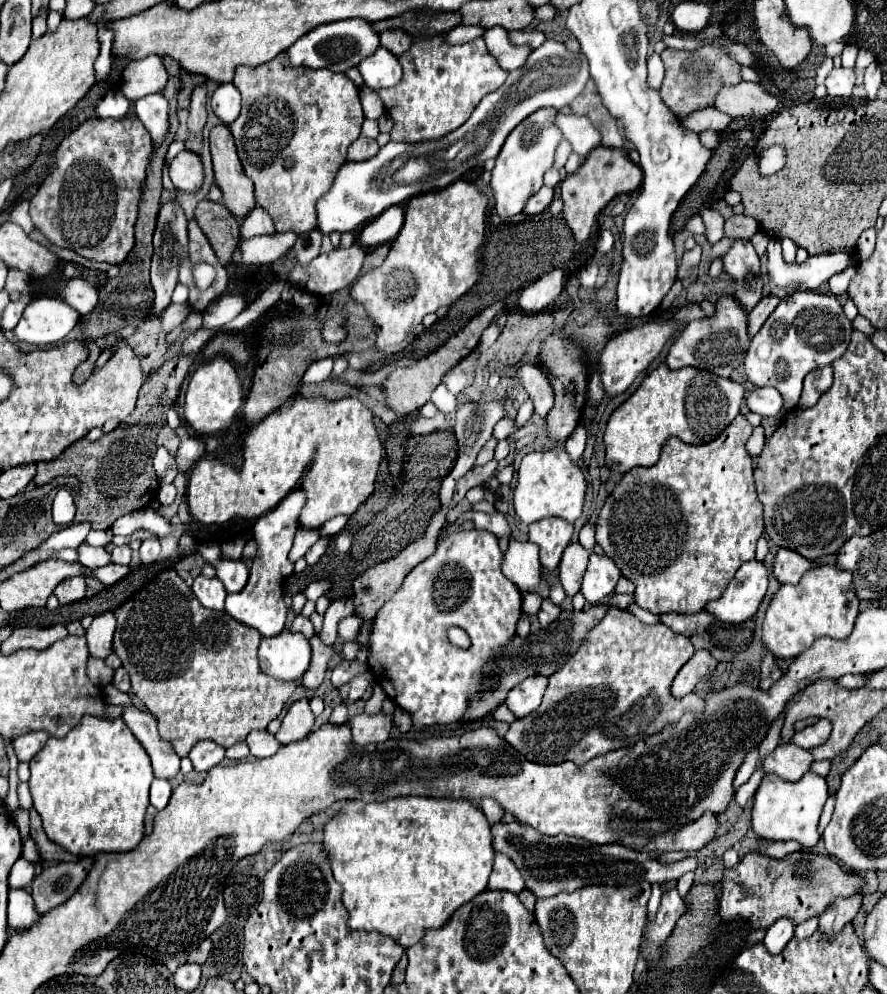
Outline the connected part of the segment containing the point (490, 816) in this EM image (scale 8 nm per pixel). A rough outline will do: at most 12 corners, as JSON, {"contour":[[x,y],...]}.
{"contour":[[483,799],[483,809],[489,825],[503,817],[503,809],[493,799]]}

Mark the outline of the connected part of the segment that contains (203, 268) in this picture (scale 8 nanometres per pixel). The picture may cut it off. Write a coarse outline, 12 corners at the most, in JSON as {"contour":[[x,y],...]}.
{"contour":[[197,263],[191,267],[195,287],[205,291],[215,281],[211,265]]}

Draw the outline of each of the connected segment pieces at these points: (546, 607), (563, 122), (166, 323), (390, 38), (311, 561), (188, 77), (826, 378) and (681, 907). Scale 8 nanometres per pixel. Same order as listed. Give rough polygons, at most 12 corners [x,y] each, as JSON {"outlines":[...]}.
{"outlines":[[[543,599],[537,617],[543,627],[559,617],[561,609],[551,599]],[[563,113],[557,117],[563,137],[585,159],[601,145],[589,117]],[[169,305],[159,321],[165,333],[171,333],[187,317],[187,305]],[[383,31],[381,45],[397,57],[413,39],[403,31]],[[323,539],[305,553],[307,565],[315,565],[325,553]],[[181,73],[179,109],[189,107],[189,97],[195,85],[207,79],[195,73]],[[831,367],[811,371],[799,409],[813,407],[833,383]],[[677,891],[663,895],[649,939],[663,943],[685,913]]]}

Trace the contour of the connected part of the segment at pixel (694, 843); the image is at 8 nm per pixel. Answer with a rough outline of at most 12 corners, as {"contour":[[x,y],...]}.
{"contour":[[703,813],[675,835],[649,843],[659,851],[699,851],[715,839],[719,817]]}

